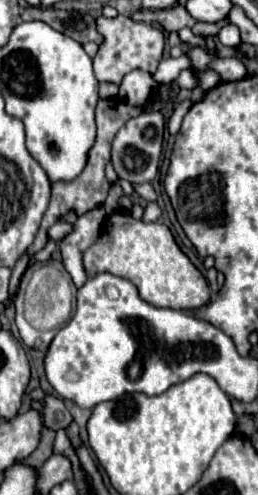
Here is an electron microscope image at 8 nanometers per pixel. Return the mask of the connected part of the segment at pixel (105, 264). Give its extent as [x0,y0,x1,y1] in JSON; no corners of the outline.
[84,212,210,310]

